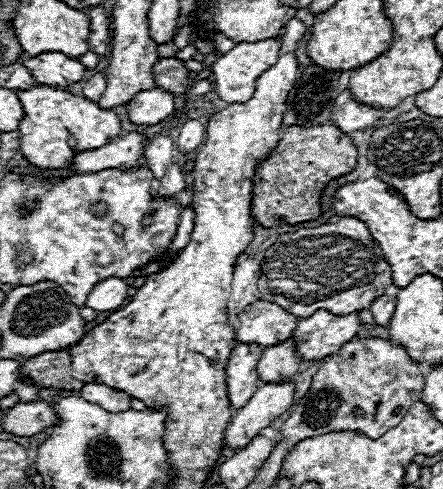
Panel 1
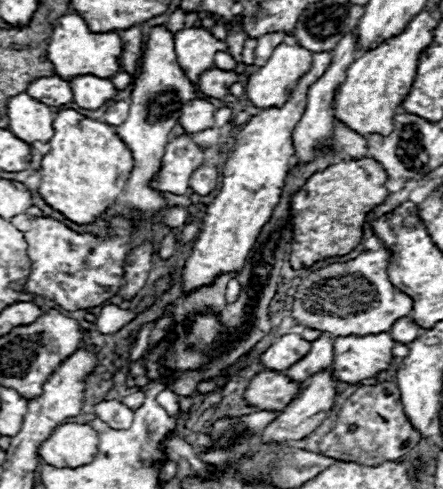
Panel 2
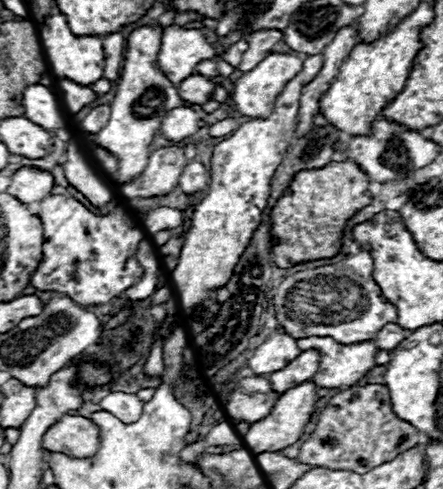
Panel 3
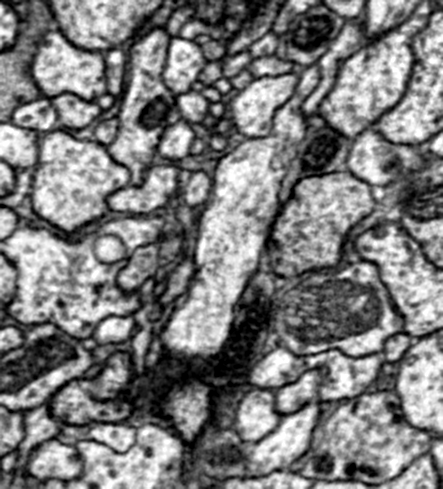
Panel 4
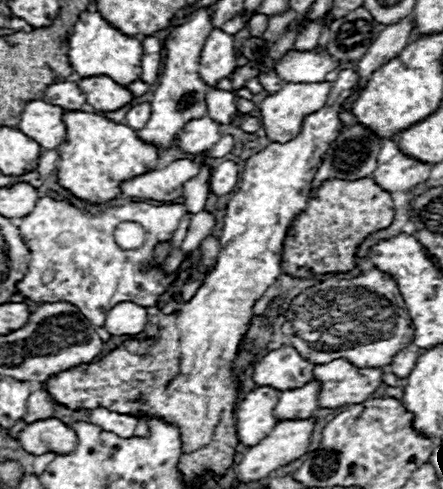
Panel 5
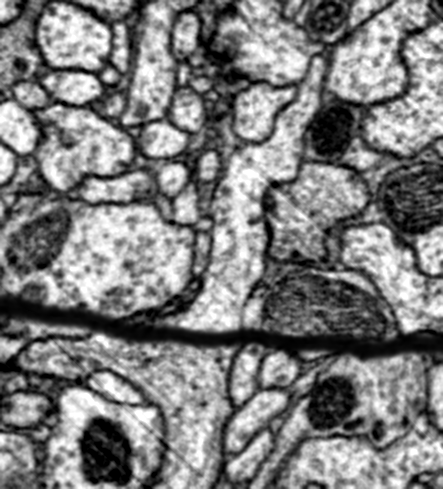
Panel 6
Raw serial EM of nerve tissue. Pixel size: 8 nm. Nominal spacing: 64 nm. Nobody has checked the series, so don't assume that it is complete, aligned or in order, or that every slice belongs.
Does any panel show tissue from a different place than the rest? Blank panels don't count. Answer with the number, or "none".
none

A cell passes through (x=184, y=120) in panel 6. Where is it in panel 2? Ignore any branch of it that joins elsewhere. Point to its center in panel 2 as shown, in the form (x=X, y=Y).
(x=216, y=83)

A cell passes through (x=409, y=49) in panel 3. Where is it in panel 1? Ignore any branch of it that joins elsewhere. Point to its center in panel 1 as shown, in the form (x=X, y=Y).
(x=354, y=33)

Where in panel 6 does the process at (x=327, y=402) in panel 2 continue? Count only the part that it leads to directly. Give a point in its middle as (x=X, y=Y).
(x=267, y=404)

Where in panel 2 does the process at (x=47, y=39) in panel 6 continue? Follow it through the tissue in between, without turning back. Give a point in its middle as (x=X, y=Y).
(x=75, y=51)

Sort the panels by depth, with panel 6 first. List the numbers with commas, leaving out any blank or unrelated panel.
6, 1, 5, 4, 3, 2

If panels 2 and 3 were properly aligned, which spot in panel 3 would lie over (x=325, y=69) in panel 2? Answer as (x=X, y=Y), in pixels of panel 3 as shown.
(x=316, y=73)

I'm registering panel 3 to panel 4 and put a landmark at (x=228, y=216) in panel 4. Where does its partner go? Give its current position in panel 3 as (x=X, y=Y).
(x=224, y=200)

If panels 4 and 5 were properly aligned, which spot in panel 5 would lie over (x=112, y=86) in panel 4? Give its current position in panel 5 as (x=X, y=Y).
(x=148, y=74)

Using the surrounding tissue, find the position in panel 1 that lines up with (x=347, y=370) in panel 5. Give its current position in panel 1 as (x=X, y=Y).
(x=331, y=318)

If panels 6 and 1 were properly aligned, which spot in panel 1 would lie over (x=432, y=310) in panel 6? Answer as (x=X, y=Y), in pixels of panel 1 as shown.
(x=423, y=250)

